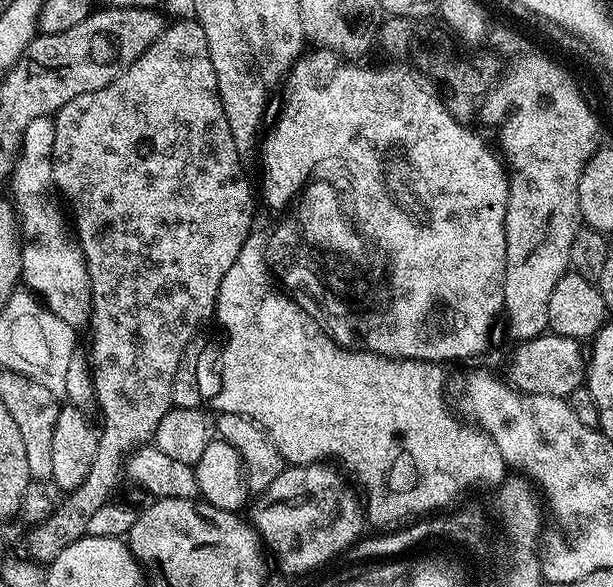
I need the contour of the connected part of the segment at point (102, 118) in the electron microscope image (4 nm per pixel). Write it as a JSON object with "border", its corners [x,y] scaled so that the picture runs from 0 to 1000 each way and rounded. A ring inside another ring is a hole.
{"border":[[[316,32],[287,36],[282,43],[279,37],[279,41],[269,48],[268,55],[258,60],[258,66],[251,66],[251,73],[245,73],[245,80],[238,80],[238,87],[232,87],[232,94],[225,101],[219,101],[219,107],[212,107],[212,114],[206,114],[184,135],[184,138],[173,141],[173,148],[166,148],[160,155],[135,158],[121,169],[114,169],[114,175],[103,179],[100,186],[88,194],[88,204],[91,215],[88,216],[88,250],[85,252],[85,313],[95,324],[96,334],[103,337],[108,349],[108,341],[111,341],[113,351],[109,349],[109,354],[114,358],[114,370],[121,378],[124,409],[131,412],[131,419],[137,429],[137,440],[144,450],[144,474],[147,475],[147,489],[150,492],[150,538],[147,542],[147,562],[150,560],[150,663],[157,668],[157,683],[163,688],[165,707],[170,709],[170,726],[166,722],[162,726],[160,736],[163,739],[163,753],[160,755],[160,768],[153,773],[153,789],[147,794],[147,804],[140,807],[137,821],[134,821],[126,833],[116,835],[116,838],[98,853],[91,869],[86,871],[86,876],[82,877],[80,882],[73,884],[73,888],[65,893],[54,893],[51,896],[49,905],[52,905],[52,910],[46,915],[46,937],[42,939],[44,944],[62,959],[83,959],[103,935],[114,932],[114,925],[121,925],[131,915],[139,913],[140,891],[145,888],[147,877],[153,877],[153,871],[160,871],[160,864],[166,864],[175,853],[184,852],[188,840],[183,838],[188,836],[189,825],[196,819],[196,806],[199,813],[199,801],[204,797],[206,780],[217,768],[250,750],[258,721],[272,707],[274,698],[282,695],[281,681],[277,680],[277,666],[284,652],[284,639],[290,632],[294,615],[308,600],[307,586],[312,584],[313,572],[325,564],[326,552],[330,552],[338,540],[344,542],[347,535],[351,535],[352,511],[356,509],[356,496],[362,489],[362,475],[369,468],[369,462],[375,462],[375,448],[382,448],[382,441],[388,441],[388,428],[395,428],[405,399],[413,395],[414,383],[411,383],[411,368],[418,363],[418,342],[411,337],[411,315],[405,310],[403,291],[398,290],[400,276],[388,264],[388,250],[382,250],[382,230],[375,230],[375,210],[369,210],[369,189],[362,182],[362,169],[356,162],[356,135],[349,128],[349,107],[343,101],[343,80],[336,80],[336,53],[330,53],[330,46]]]}

